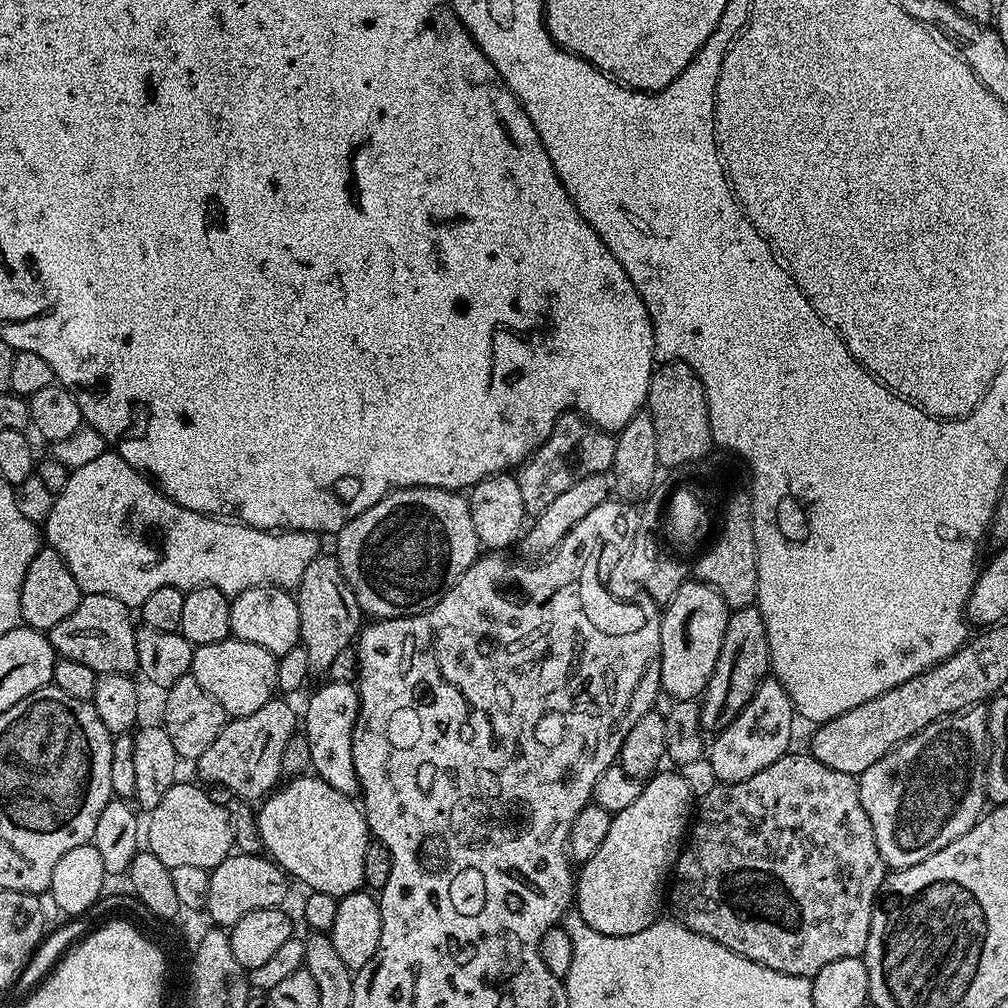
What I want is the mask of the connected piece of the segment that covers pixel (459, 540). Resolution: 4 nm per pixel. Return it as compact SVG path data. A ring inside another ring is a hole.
M397 488L394 492L388 492L378 502L374 502L374 506L370 506L370 510L366 510L354 519L346 521L340 531L335 533L334 540L336 540L334 555L340 564L340 569L350 586L350 590L354 594L356 605L359 606L365 617L377 620L393 620L394 618L417 616L423 612L428 612L444 597L444 591L450 586L454 586L454 582L458 582L461 574L474 563L482 552L480 539L474 530L474 518L468 505L467 495L460 492L451 492L445 488Z

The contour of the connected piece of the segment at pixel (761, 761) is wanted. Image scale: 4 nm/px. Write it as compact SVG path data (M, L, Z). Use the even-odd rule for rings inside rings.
M765 678L761 680L760 685L754 690L754 694L750 698L750 702L746 702L743 710L733 718L733 720L725 724L723 728L715 733L716 741L711 741L710 747L707 749L706 758L710 762L710 766L714 766L714 774L717 781L722 784L733 784L734 782L746 782L746 778L754 778L754 774L758 774L758 770L766 770L766 766L770 766L774 762L778 762L778 758L789 755L792 744L792 720L794 721L794 709L792 699L788 697L788 691L780 685L780 681L775 678Z

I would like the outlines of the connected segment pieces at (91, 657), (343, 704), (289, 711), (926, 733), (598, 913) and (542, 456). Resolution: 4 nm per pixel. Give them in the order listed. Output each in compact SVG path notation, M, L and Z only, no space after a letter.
M106 594L93 596L81 595L78 606L70 618L62 618L58 626L47 633L48 641L57 657L74 662L82 662L82 666L90 666L98 674L105 672L123 672L132 674L137 671L138 650L136 649L137 625L132 624L133 613L127 604L118 602L118 598L110 598Z
M348 682L325 683L309 698L304 712L302 708L302 733L309 740L311 771L330 782L334 790L355 797L358 785L356 774L352 770L352 727L356 725L358 692Z
M279 698L270 699L266 706L262 706L262 710L254 710L254 714L229 719L218 738L214 738L214 742L206 746L200 759L195 761L194 768L200 771L201 781L209 780L210 783L233 792L241 801L259 801L277 787L282 776L282 752L286 742L297 732L297 709L295 712L286 701Z
M973 706L933 720L930 726L915 732L860 775L860 801L874 826L878 848L889 869L909 868L930 858L930 854L938 854L942 846L950 846L954 838L962 838L966 830L976 825L988 800L986 774L989 751L988 713L983 707Z
M658 772L655 773L642 787L641 792L630 804L626 806L626 810L615 813L610 824L610 831L606 834L605 841L602 846L598 846L598 850L591 856L589 860L583 861L581 870L579 869L578 877L574 882L574 908L580 913L580 917L584 919L587 924L594 930L598 930L602 934L610 934L611 936L625 936L626 934L638 934L638 930L646 930L651 924L655 924L657 920L661 919L662 912L660 912L660 891L667 889L670 884L670 877L673 875L676 867L676 860L681 854L682 845L686 840L686 833L690 828L690 821L694 816L694 797L690 786L686 783L684 776L681 773L674 772Z
M570 411L556 419L554 430L538 446L535 452L519 465L515 473L518 490L522 490L522 506L529 517L539 516L554 498L558 498L574 482L581 481L590 474L607 472L614 462L616 438L611 432L603 432L585 417Z

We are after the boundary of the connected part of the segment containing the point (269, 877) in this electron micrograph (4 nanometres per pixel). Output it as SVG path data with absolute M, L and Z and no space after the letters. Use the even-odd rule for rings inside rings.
M229 854L219 866L209 871L208 877L210 886L204 908L206 913L208 912L209 918L212 919L211 923L225 930L231 929L233 924L254 910L281 907L285 903L283 900L288 896L289 877L275 860L264 854Z

